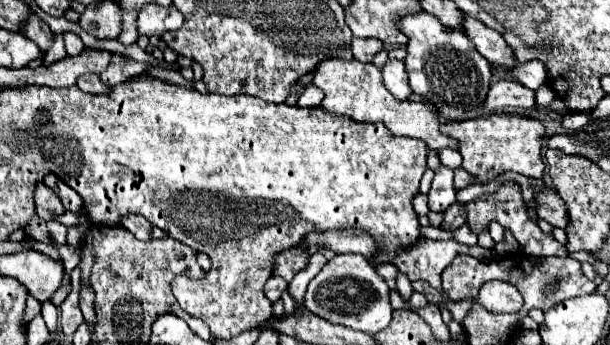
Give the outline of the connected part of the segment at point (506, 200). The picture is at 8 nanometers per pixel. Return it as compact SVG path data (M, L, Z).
M502 183L496 193L492 195L482 195L482 197L476 197L474 201L466 203L464 205L464 211L466 211L466 225L470 227L470 231L474 231L476 235L480 235L482 231L486 231L490 227L492 221L498 221L504 229L508 229L514 239L520 243L520 247L524 249L526 255L536 255L536 257L550 257L550 255L558 255L562 257L564 255L564 247L560 243L554 241L552 235L546 235L536 221L530 219L528 215L528 207L522 199L522 193L520 193L520 187L516 183Z

